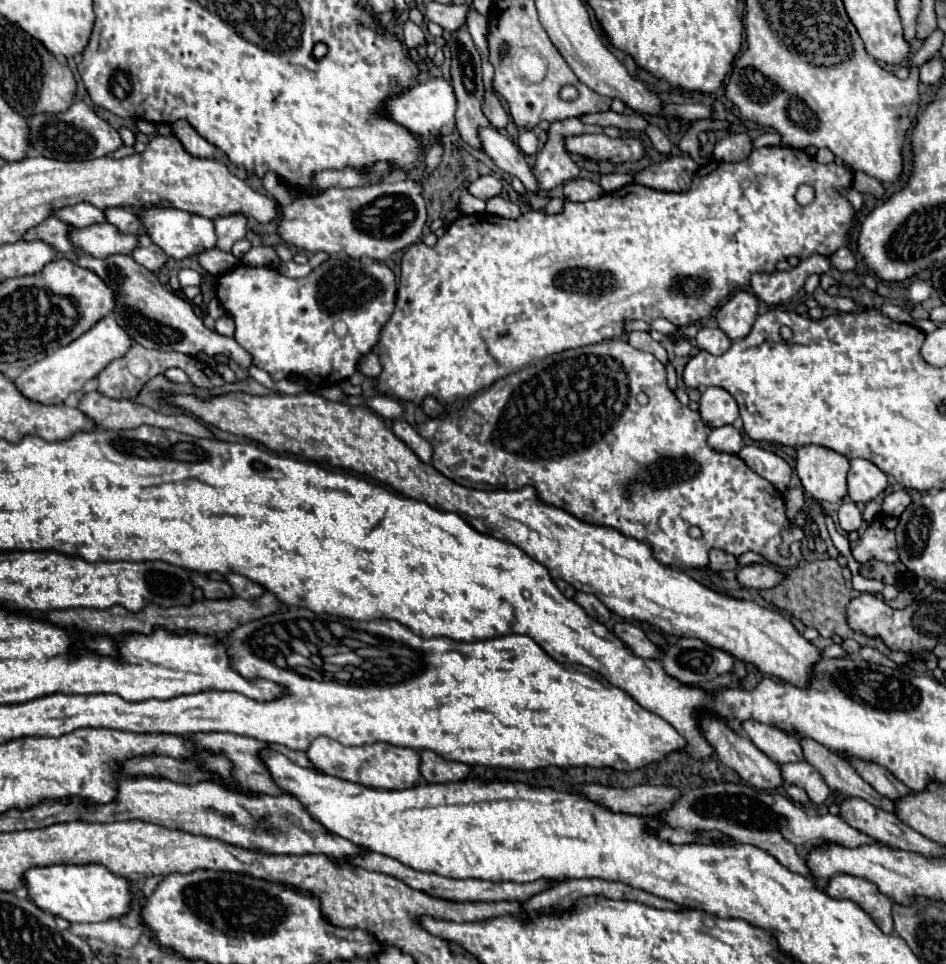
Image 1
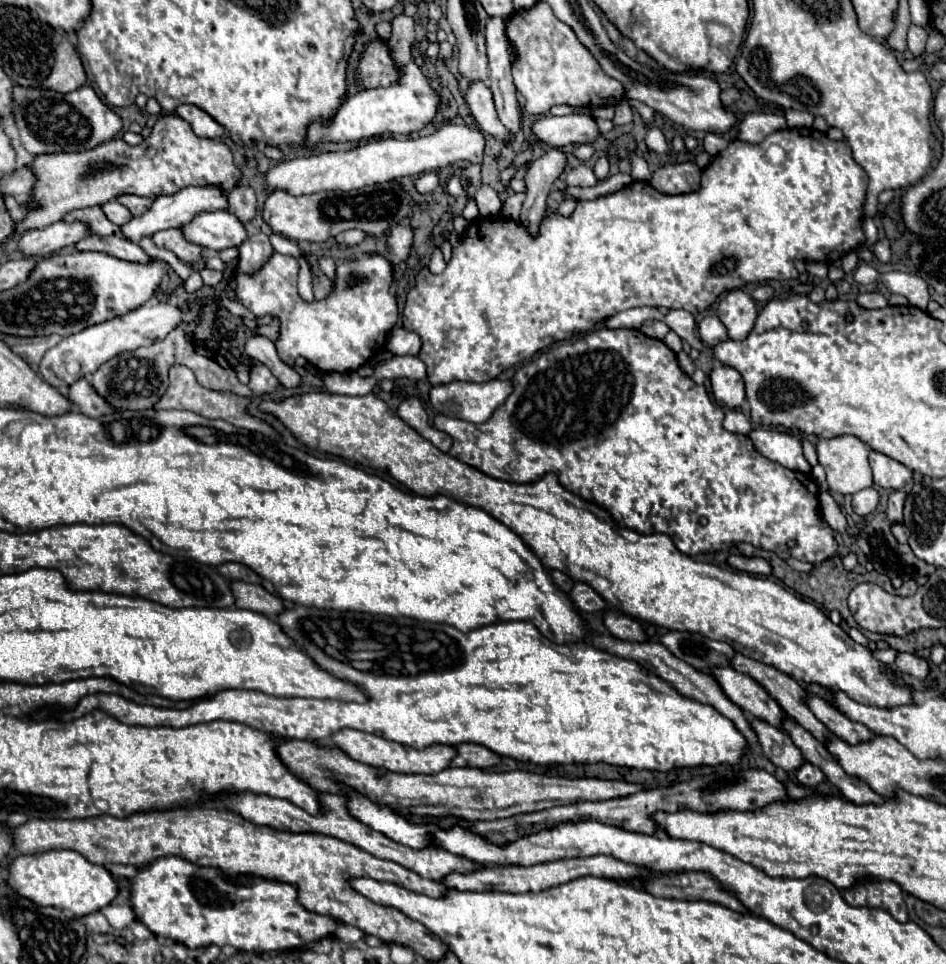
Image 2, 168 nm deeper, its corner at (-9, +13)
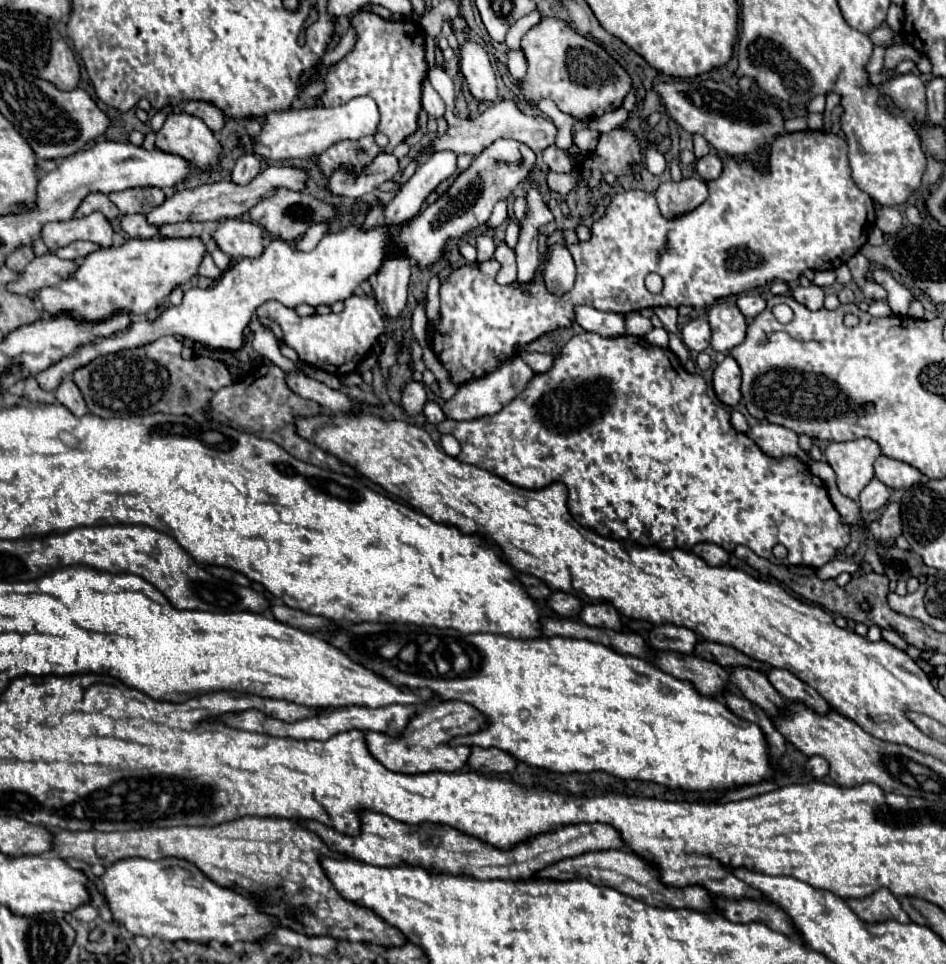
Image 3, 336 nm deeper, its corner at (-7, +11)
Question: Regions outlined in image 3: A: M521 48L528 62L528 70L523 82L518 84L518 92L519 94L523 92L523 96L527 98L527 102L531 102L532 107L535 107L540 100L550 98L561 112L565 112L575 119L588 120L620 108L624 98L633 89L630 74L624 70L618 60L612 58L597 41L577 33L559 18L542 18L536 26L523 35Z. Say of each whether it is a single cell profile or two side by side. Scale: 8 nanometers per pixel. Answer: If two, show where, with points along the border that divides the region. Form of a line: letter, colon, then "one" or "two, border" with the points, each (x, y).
A: one

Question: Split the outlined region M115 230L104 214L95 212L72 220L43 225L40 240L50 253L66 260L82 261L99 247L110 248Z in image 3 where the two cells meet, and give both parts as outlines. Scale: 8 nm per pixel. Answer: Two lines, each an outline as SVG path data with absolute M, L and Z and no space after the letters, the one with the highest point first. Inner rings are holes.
M95 212L72 220L49 222L43 225L40 240L47 245L50 253L75 241L95 243L102 248L113 244L115 230L104 214Z
M75 241L68 246L62 246L55 250L55 255L58 258L66 259L66 260L75 260L82 261L92 252L96 252L99 250L99 246L95 245L95 243L87 242L87 241Z

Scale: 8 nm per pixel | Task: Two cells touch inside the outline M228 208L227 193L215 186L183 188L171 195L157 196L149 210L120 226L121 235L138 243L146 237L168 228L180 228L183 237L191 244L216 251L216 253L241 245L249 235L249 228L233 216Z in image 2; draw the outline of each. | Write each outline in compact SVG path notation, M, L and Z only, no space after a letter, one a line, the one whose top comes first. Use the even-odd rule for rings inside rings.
M204 186L183 188L171 195L157 196L149 210L141 216L131 217L131 220L120 226L121 235L127 240L138 243L146 237L153 237L153 234L168 228L180 228L183 224L191 222L199 212L226 210L228 208L227 193L215 186Z
M228 210L204 211L191 222L180 226L183 237L191 244L216 251L216 253L241 245L249 235L249 228Z

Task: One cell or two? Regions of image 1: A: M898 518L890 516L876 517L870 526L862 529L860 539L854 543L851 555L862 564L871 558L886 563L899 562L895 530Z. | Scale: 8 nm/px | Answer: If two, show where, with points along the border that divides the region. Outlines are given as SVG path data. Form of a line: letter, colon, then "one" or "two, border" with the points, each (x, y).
A: one

